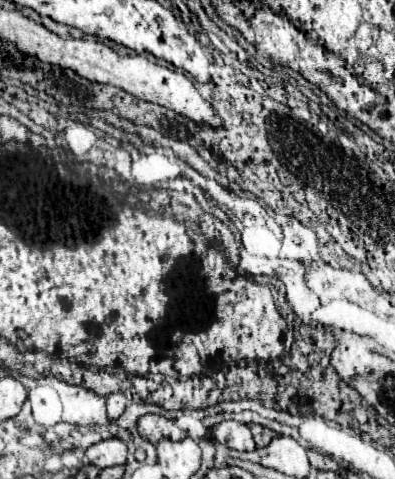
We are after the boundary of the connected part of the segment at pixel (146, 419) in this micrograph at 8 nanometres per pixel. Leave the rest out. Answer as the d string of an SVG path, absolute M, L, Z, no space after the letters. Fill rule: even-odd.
M143 415L137 421L137 429L139 429L139 435L153 445L163 437L169 437L173 441L179 441L185 437L185 431L181 431L171 419L161 415Z

